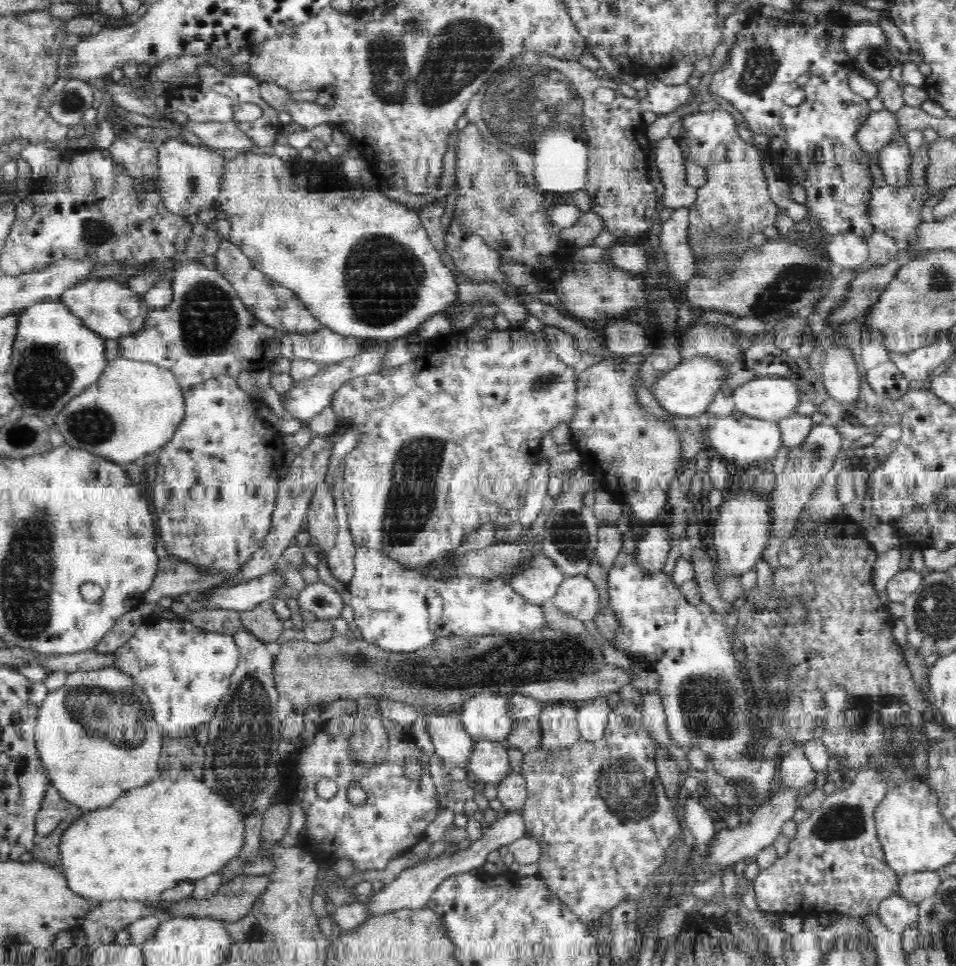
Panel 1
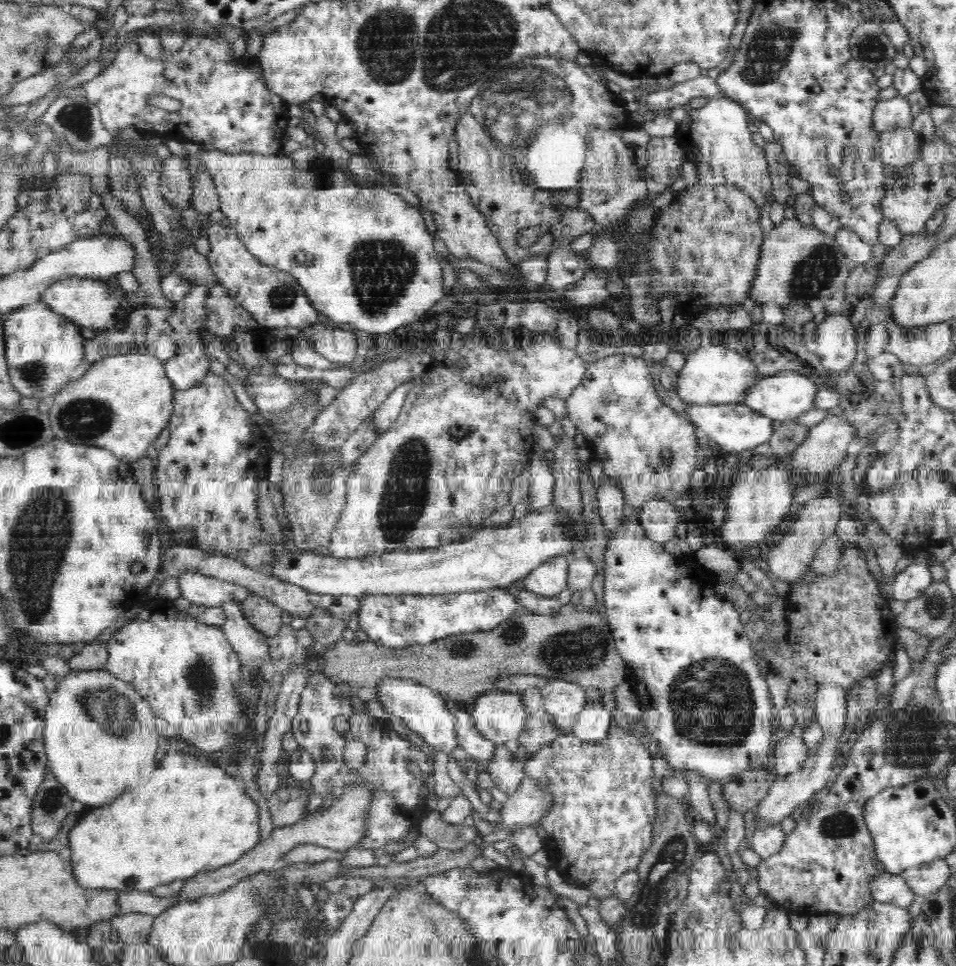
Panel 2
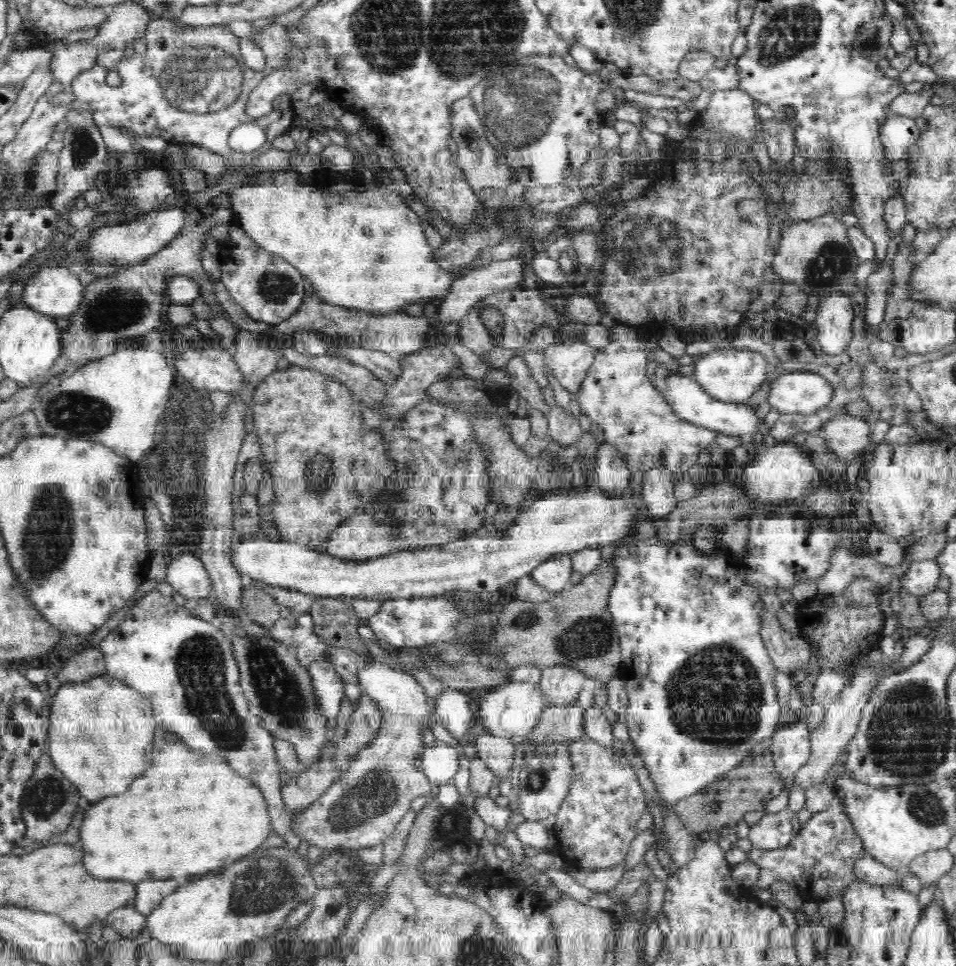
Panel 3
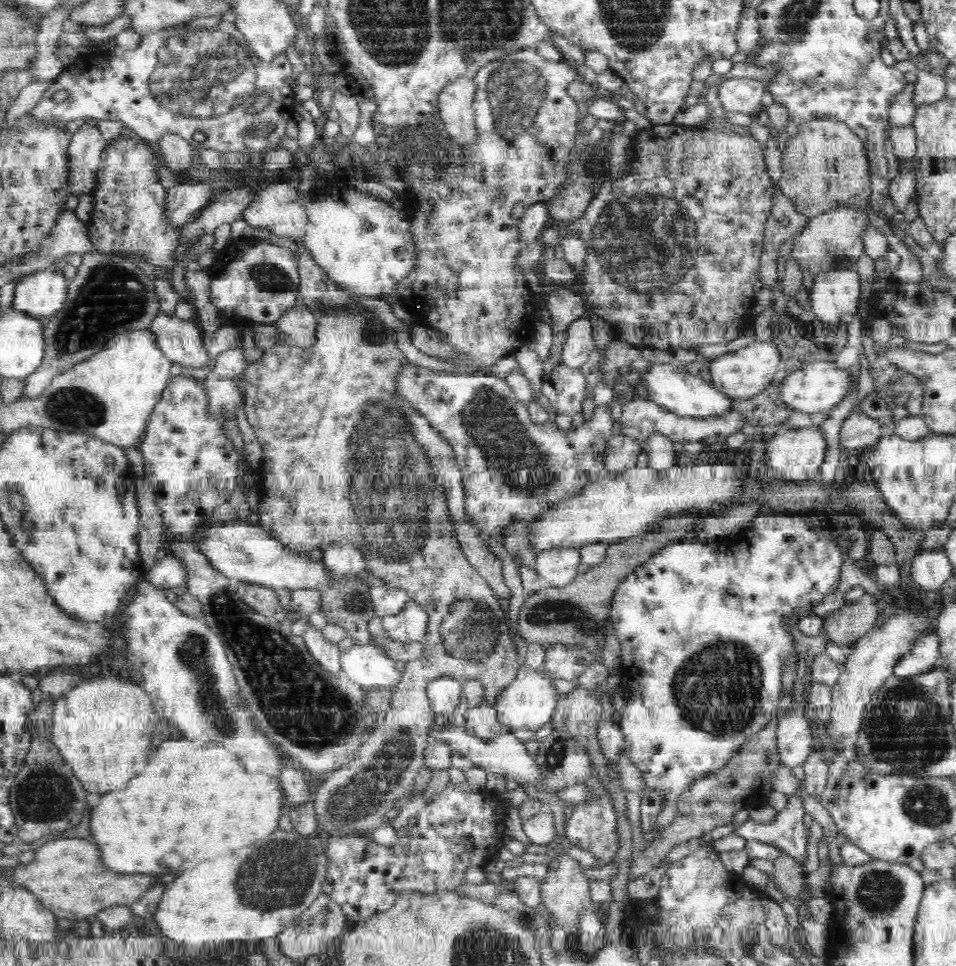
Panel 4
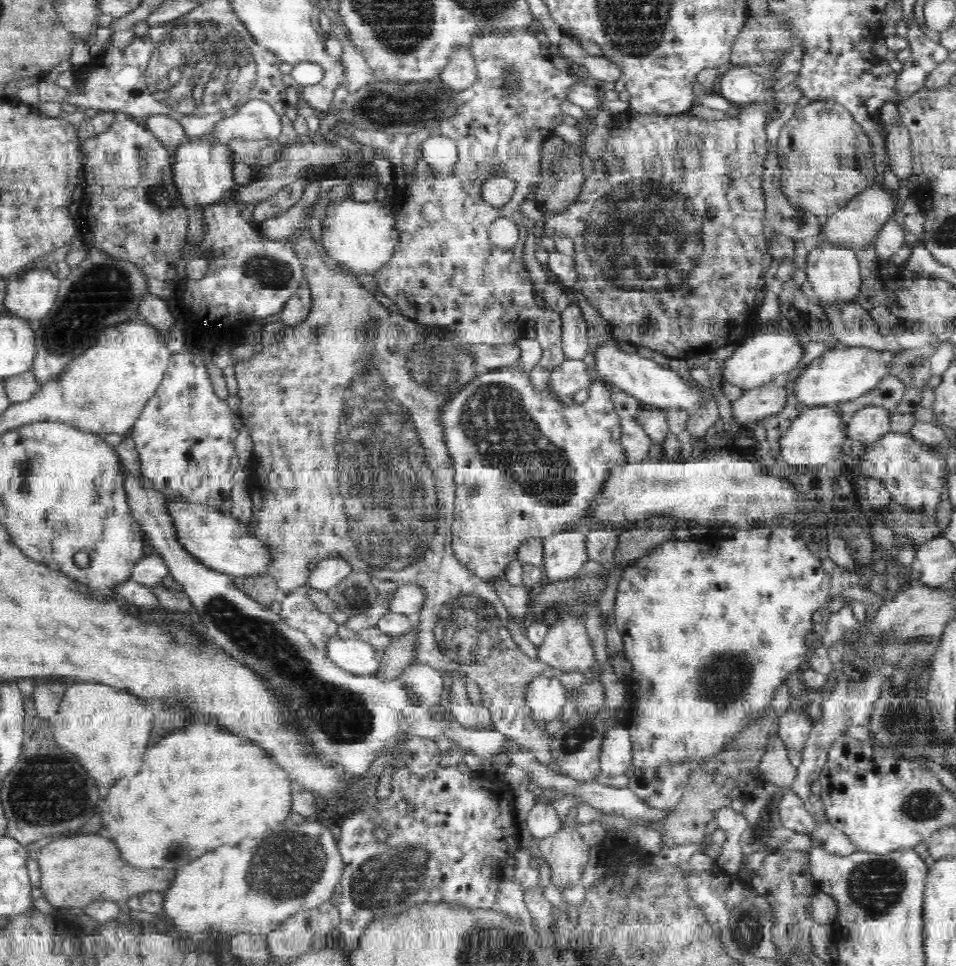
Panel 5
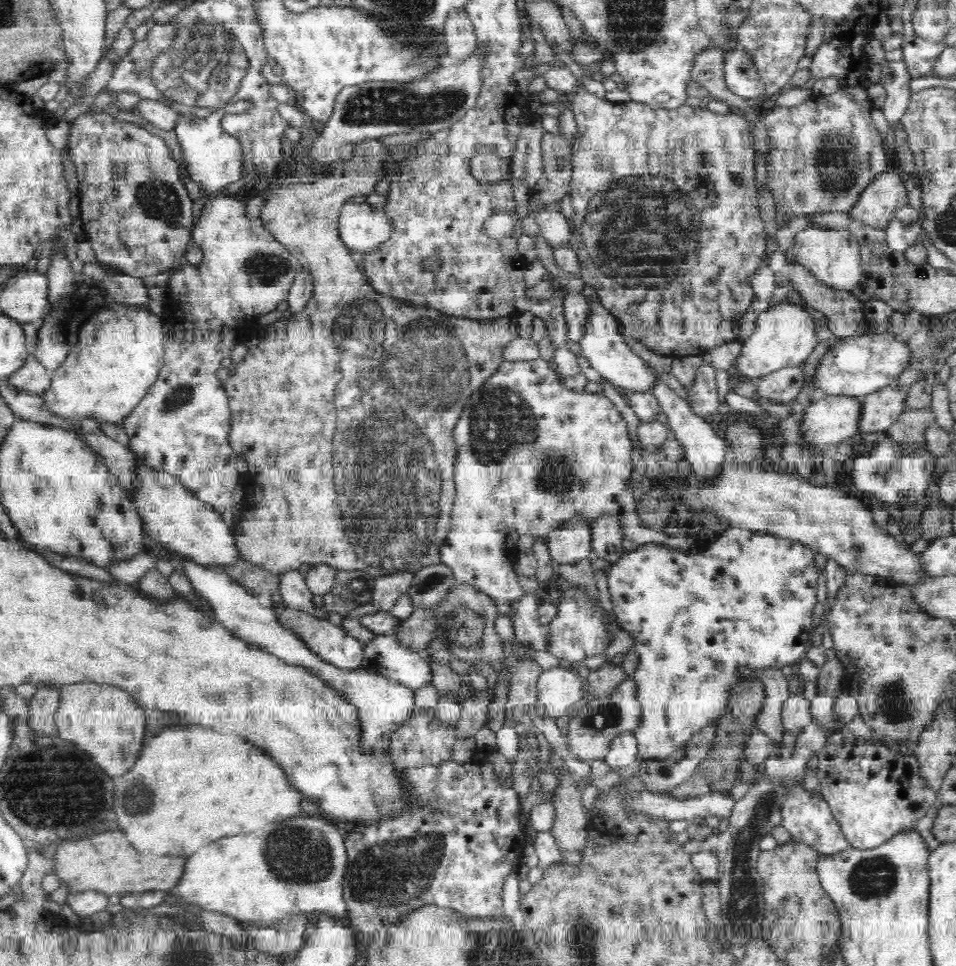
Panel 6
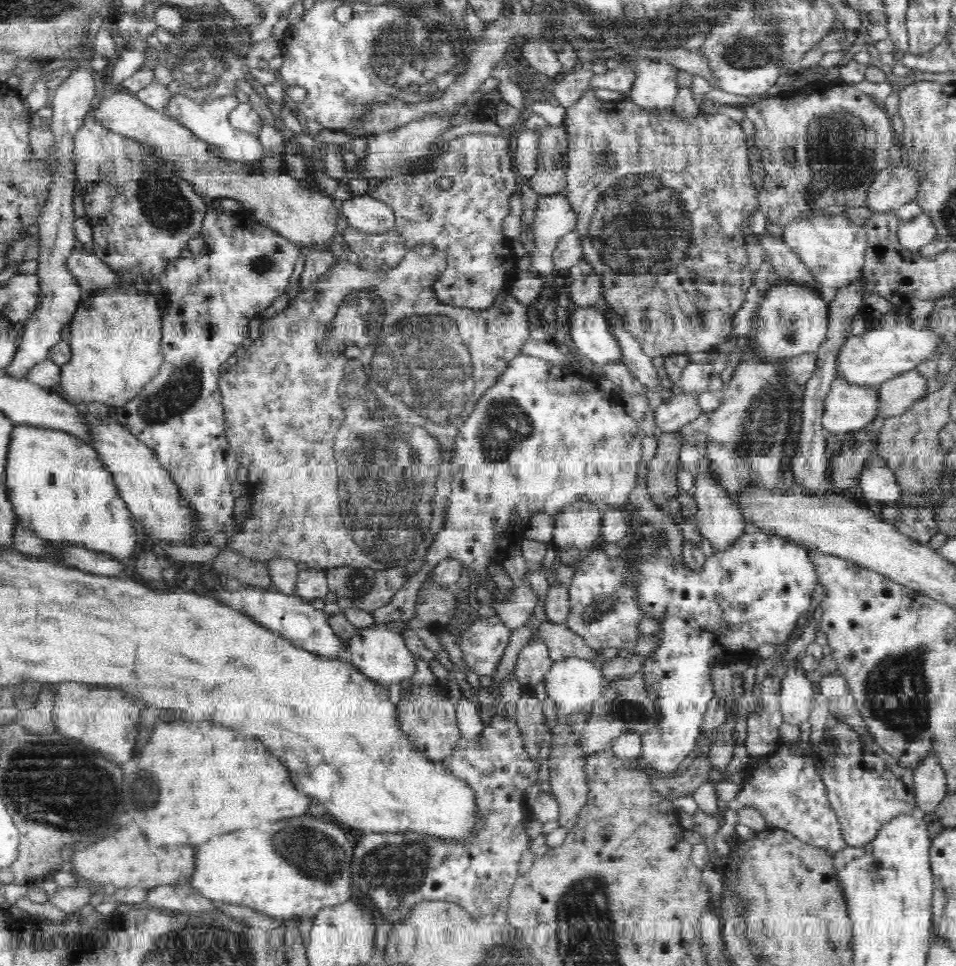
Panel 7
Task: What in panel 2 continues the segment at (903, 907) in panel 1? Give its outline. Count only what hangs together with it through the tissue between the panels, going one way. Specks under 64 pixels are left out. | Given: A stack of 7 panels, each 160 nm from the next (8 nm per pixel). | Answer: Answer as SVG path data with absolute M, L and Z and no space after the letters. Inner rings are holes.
M882 870L870 878L869 885L871 896L882 902L893 902L909 908L910 904L917 899L915 892L902 874L892 874Z

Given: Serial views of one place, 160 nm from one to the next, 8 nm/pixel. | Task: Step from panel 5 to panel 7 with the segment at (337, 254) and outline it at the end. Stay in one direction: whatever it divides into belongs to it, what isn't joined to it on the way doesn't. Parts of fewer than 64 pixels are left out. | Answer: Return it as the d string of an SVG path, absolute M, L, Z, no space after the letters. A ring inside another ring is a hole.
M367 194L353 195L340 207L348 224L365 233L386 232L395 225L396 213L391 204Z

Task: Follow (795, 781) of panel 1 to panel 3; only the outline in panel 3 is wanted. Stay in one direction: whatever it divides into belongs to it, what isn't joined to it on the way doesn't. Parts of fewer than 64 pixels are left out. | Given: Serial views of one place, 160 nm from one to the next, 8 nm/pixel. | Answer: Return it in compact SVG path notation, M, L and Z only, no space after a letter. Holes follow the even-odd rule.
M796 722L791 724L784 724L782 728L778 728L772 734L773 759L776 770L781 775L784 785L792 786L796 780L797 772L808 762L811 755L811 730L804 722Z

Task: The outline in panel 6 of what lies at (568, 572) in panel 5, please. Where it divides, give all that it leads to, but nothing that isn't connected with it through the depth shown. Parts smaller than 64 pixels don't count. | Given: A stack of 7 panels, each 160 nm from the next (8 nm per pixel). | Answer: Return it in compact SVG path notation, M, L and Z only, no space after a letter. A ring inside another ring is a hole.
M576 516L550 530L544 536L553 560L558 563L576 563L589 556L593 550L592 520Z

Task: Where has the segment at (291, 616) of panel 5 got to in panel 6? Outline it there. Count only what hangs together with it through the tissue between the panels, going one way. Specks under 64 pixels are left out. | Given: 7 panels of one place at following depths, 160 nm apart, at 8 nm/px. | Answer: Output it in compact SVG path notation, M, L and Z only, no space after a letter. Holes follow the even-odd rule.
M298 570L278 572L278 578L278 592L286 606L306 609L318 616L328 617L325 610L318 610L313 606L313 594L308 590L305 578Z

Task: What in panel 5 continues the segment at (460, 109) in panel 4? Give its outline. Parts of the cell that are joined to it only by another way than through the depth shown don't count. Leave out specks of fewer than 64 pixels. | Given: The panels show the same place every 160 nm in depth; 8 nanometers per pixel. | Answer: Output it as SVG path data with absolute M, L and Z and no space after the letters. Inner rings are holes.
M470 40L468 42L458 42L444 64L440 74L441 79L448 88L463 92L477 78L477 66L471 49Z

